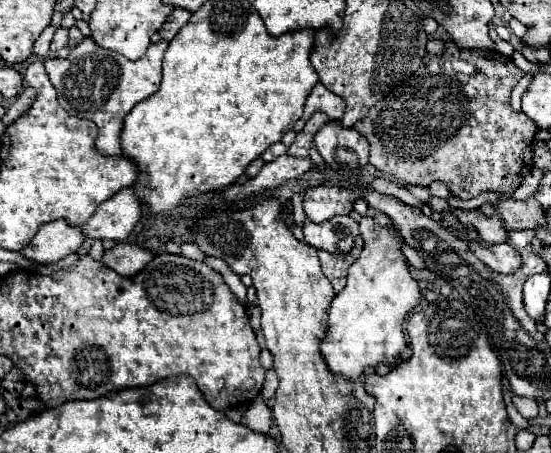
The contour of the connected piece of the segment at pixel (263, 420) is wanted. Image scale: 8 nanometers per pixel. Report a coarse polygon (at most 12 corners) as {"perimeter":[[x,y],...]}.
{"perimeter":[[256,398],[242,424],[268,432],[272,412],[264,398]]}

